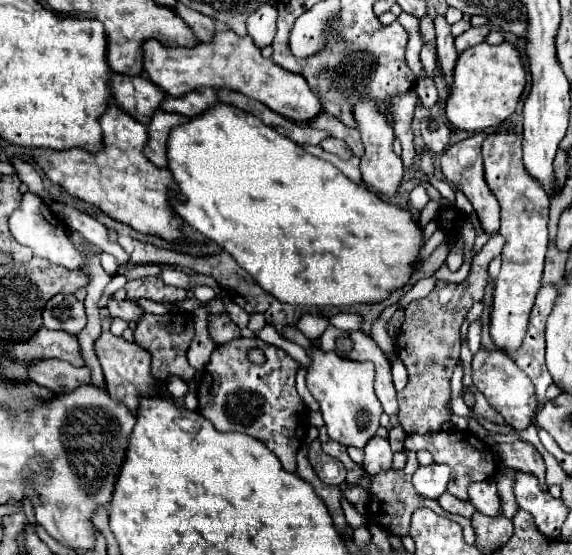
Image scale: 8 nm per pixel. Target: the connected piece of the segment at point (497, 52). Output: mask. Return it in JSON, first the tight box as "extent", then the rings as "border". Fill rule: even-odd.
{"extent":[445,42,525,132],"border":[[[481,42],[463,52],[457,60],[451,96],[445,102],[445,116],[451,126],[467,132],[481,132],[489,126],[497,126],[515,112],[525,84],[525,64],[513,42],[501,42],[497,46]]]}

